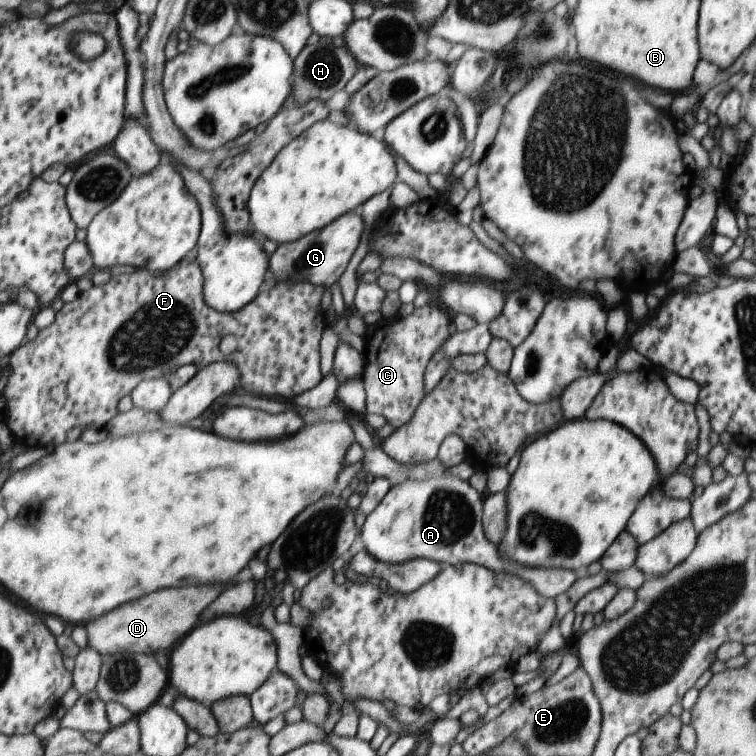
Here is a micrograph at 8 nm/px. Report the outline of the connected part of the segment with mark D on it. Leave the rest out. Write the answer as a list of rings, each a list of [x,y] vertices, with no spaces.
[[[189,586],[189,588],[171,588],[151,594],[149,598],[129,602],[119,606],[112,613],[97,618],[86,626],[89,644],[97,648],[102,655],[119,653],[167,653],[183,642],[199,622],[201,612],[217,600],[221,586]]]

